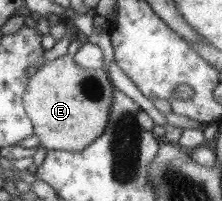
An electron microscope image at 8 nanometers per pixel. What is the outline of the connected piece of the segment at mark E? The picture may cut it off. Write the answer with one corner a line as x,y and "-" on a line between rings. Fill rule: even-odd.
69,54
60,56
53,61
46,60
39,68
35,69
24,95
24,106
28,116
32,119
34,133
38,136
40,146
47,150
80,153
105,132
112,104
112,83
110,83
109,75
106,75
106,72
105,68
84,69

